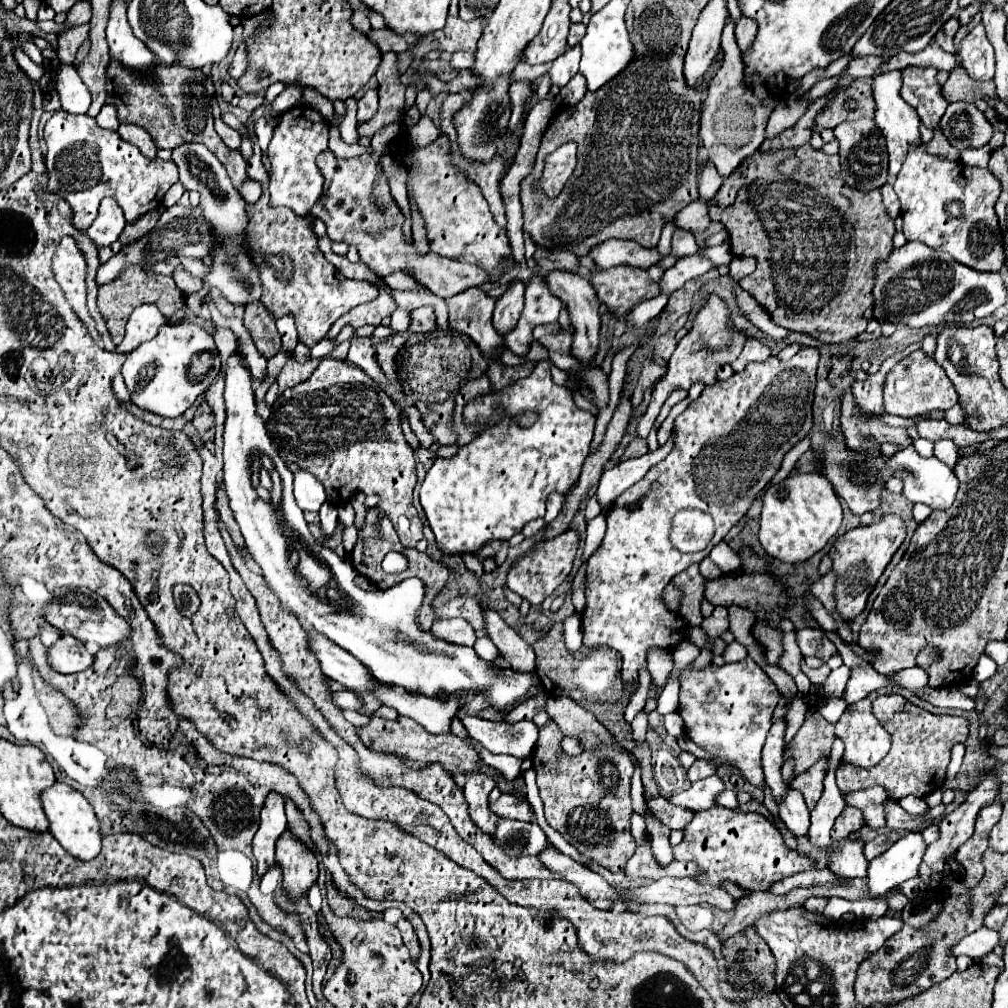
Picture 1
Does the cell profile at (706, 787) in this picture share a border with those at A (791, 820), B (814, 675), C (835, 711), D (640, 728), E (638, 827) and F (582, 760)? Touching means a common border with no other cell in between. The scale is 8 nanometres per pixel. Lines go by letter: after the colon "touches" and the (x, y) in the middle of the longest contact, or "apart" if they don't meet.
A: apart
B: apart
C: apart
D: apart
E: apart
F: apart

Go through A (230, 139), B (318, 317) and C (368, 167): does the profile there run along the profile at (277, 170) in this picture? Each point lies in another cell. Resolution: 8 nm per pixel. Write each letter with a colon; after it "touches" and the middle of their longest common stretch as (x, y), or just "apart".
A: apart
B: touches (281, 207)
C: touches (323, 178)

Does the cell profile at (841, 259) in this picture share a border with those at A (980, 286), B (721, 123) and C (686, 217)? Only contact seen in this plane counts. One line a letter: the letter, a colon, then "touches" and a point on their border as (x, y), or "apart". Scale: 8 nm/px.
A: touches (873, 281)
B: touches (747, 157)
C: touches (708, 214)

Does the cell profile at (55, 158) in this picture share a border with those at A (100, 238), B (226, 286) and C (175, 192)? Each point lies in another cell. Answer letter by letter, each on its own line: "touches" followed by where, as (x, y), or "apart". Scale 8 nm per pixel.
A: touches (115, 202)
B: touches (176, 168)
C: touches (168, 189)

